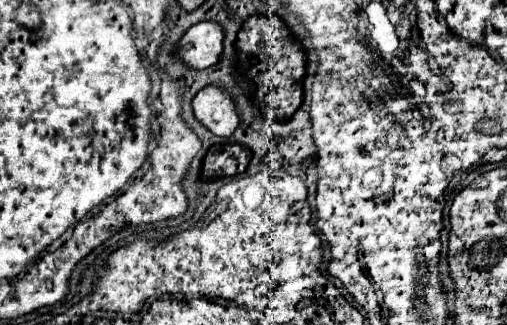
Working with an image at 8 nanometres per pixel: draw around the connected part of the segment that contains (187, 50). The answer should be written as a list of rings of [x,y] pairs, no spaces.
[[[200,21],[192,25],[178,43],[178,57],[192,69],[206,69],[220,61],[224,29],[216,21]]]

